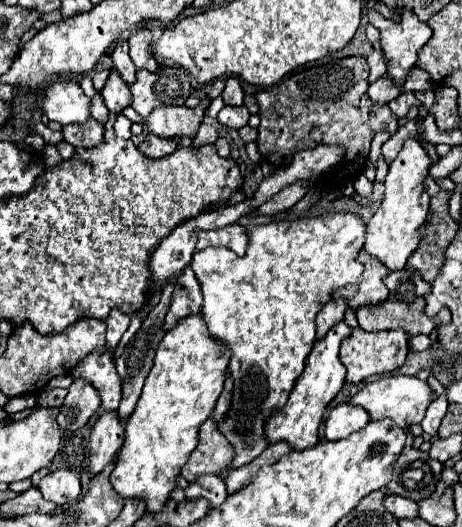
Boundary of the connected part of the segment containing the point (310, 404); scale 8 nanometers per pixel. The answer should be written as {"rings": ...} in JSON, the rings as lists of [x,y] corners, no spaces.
{"rings":[[[339,322],[327,332],[327,336],[323,340],[315,342],[315,346],[305,362],[305,370],[297,378],[287,404],[281,410],[273,410],[265,422],[265,438],[269,440],[269,444],[285,440],[285,442],[289,442],[291,448],[305,450],[319,442],[319,426],[323,420],[323,410],[327,408],[327,404],[337,396],[337,392],[345,384],[345,366],[339,360],[339,344],[349,334],[351,334],[351,328],[345,322]]]}

